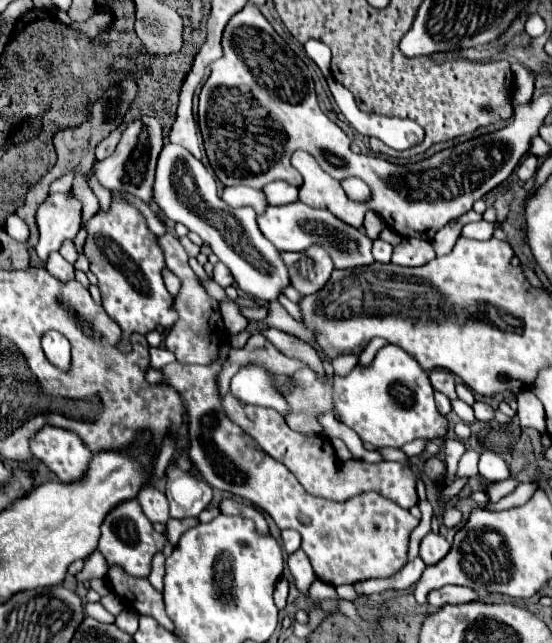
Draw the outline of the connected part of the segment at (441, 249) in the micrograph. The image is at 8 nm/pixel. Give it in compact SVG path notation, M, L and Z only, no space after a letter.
M470 210L470 212L462 214L460 218L452 220L450 224L446 224L446 226L434 236L434 240L432 240L432 246L434 246L436 254L448 254L448 252L452 250L452 246L456 244L458 236L460 236L460 232L462 232L462 228L464 228L464 224L468 224L468 222L478 222L478 220L482 220L482 214Z

